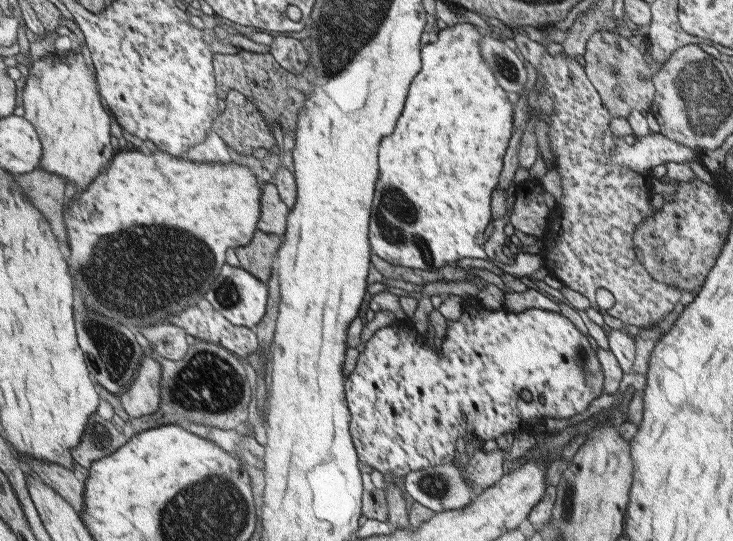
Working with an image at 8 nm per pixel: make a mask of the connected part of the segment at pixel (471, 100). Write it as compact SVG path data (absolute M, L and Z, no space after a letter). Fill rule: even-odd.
M460 22L458 25L440 30L431 42L427 42L426 46L422 47L422 68L409 86L404 112L396 124L396 130L381 140L378 153L379 177L375 184L374 202L372 202L370 215L370 246L372 246L374 254L390 264L432 271L448 265L449 262L462 260L462 258L486 259L484 230L490 224L490 196L492 196L494 188L498 186L498 178L502 172L502 156L504 156L510 136L512 136L512 114L514 112L512 112L512 104L508 102L506 92L500 88L492 69L483 59L480 52L481 38L482 34L472 24ZM402 236L410 236L414 240L414 244L402 244Z

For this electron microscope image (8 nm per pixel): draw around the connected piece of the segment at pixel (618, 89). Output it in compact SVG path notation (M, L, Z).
M596 31L588 39L585 53L586 70L593 85L601 91L605 105L610 107L614 118L627 118L631 110L643 114L650 111L655 94L652 86L652 72L644 56L630 44L628 38L620 37L612 31Z

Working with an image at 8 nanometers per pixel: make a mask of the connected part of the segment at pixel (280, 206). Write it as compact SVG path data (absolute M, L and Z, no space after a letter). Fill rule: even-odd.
M270 180L264 183L261 229L268 234L287 234L292 209L282 198L278 185Z

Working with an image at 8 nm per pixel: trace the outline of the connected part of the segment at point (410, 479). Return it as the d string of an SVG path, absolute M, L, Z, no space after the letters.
M456 459L448 464L409 472L404 488L416 502L435 514L466 507L480 490L463 479L464 466L461 464L462 468L459 469L454 462Z

